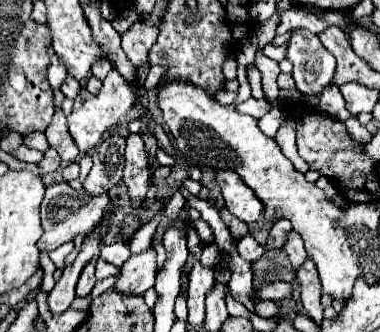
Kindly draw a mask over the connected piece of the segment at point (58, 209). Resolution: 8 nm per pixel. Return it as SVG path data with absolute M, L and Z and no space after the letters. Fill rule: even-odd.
M66 182L48 186L46 196L42 200L42 208L40 208L40 218L42 218L42 226L44 226L44 236L38 242L40 250L56 250L58 246L74 240L78 234L82 234L82 236L92 234L104 220L106 208L114 202L116 202L114 192L102 192L98 196L94 196L94 194L88 194L84 188L76 190Z

